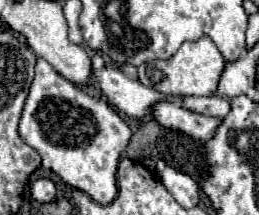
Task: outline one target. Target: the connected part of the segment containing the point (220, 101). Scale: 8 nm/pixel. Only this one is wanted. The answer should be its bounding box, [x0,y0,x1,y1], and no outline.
[183,96,229,120]

